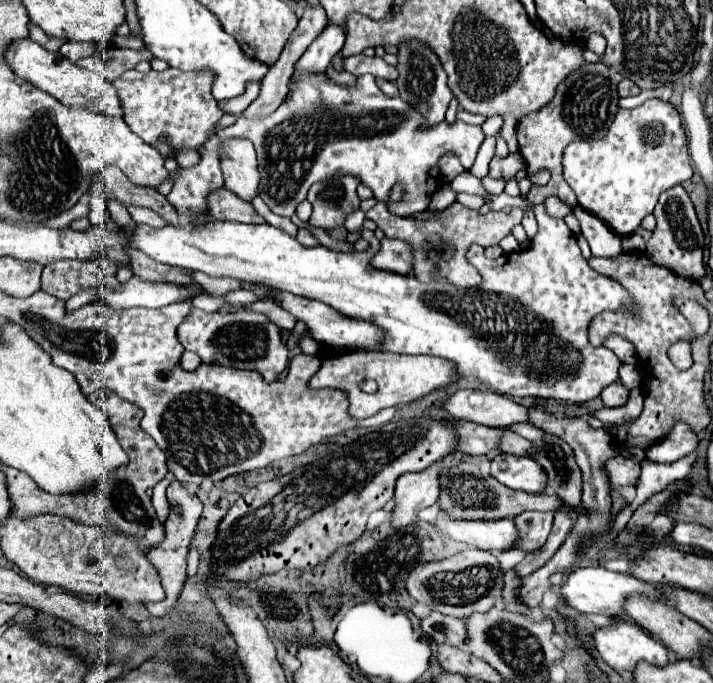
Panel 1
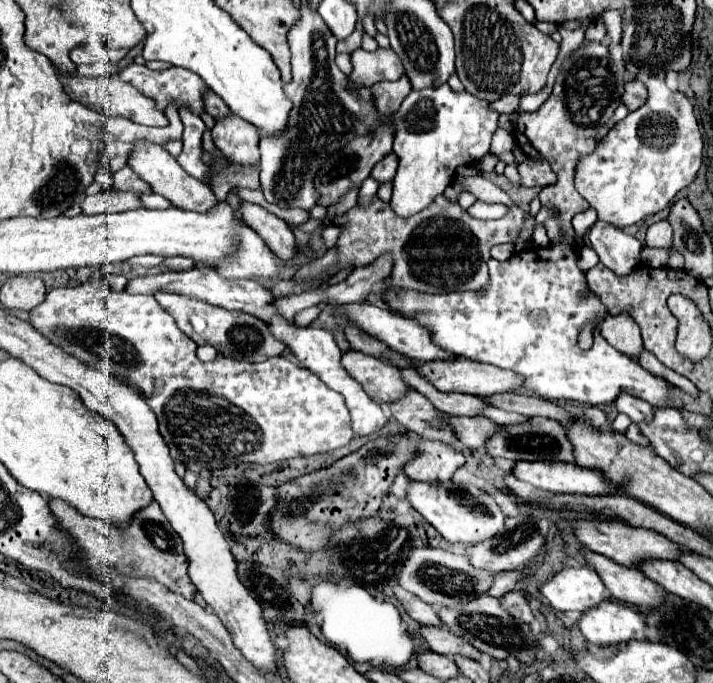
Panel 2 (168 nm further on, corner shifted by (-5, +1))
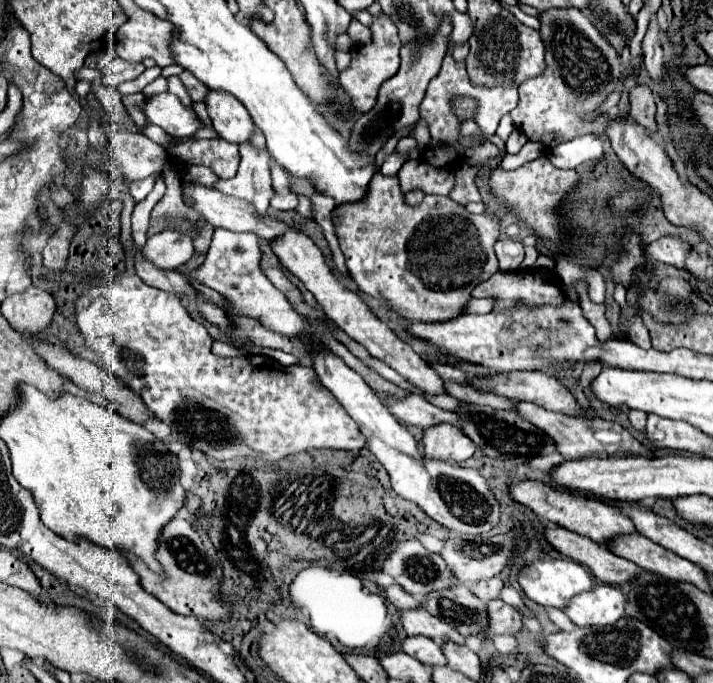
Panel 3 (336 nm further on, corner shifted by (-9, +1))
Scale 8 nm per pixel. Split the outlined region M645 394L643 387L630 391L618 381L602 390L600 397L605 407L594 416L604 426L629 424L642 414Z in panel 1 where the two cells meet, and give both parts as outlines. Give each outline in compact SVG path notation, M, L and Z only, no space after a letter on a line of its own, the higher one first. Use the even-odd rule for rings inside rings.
M621 381L614 383L614 385L607 386L602 390L600 395L605 407L619 408L626 405L629 400L630 390L627 390Z
M635 388L630 391L629 400L626 405L619 408L604 407L594 413L604 426L622 425L633 422L642 414L644 407L644 388Z

